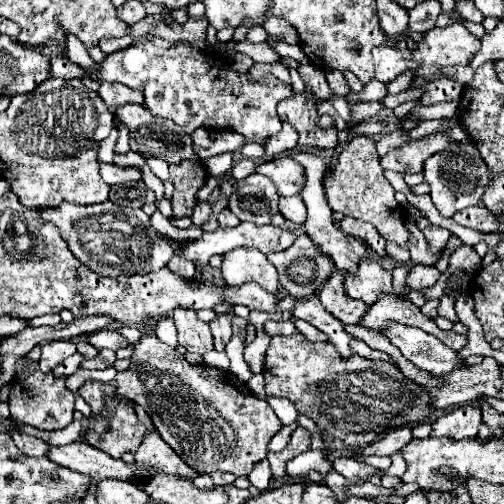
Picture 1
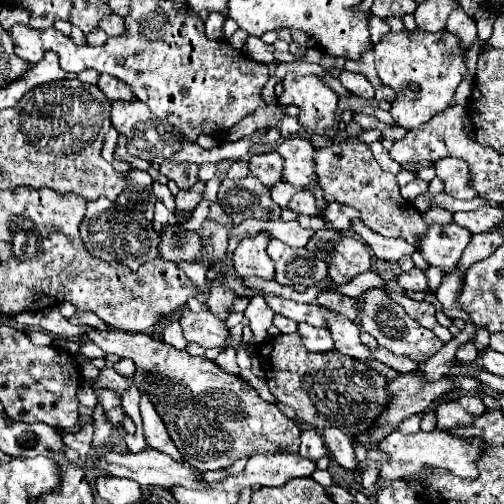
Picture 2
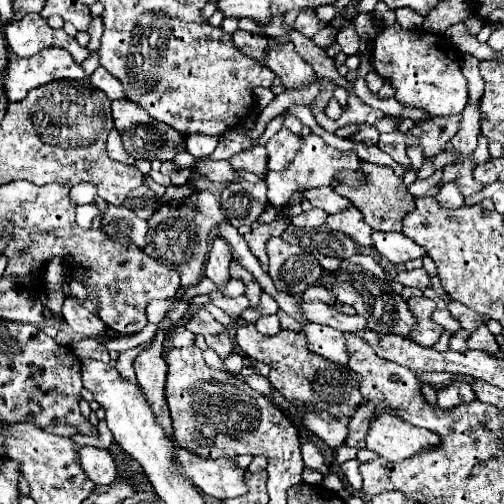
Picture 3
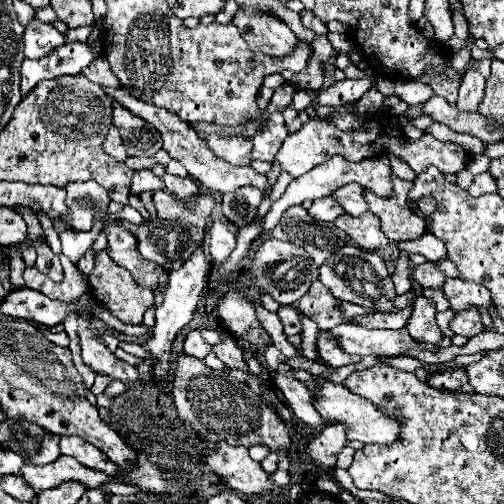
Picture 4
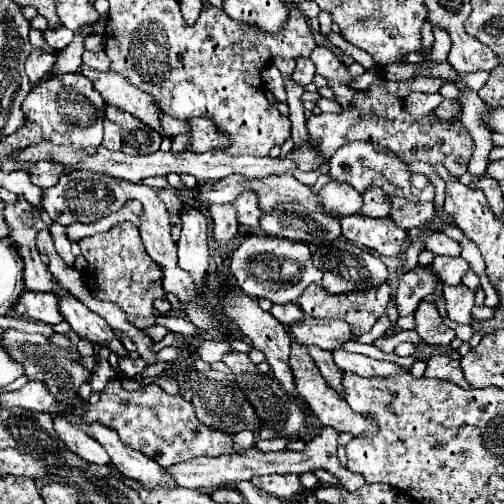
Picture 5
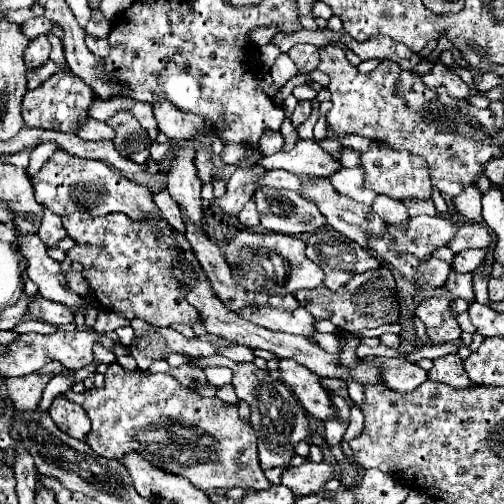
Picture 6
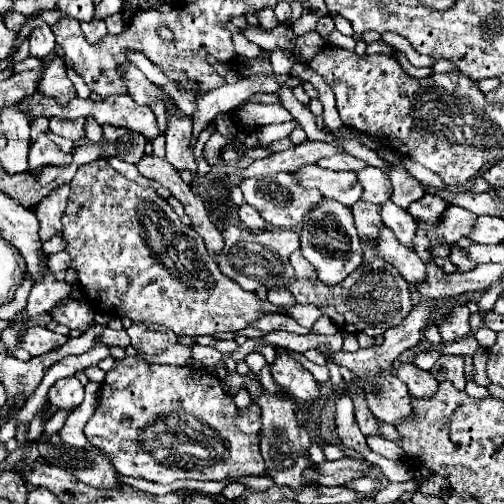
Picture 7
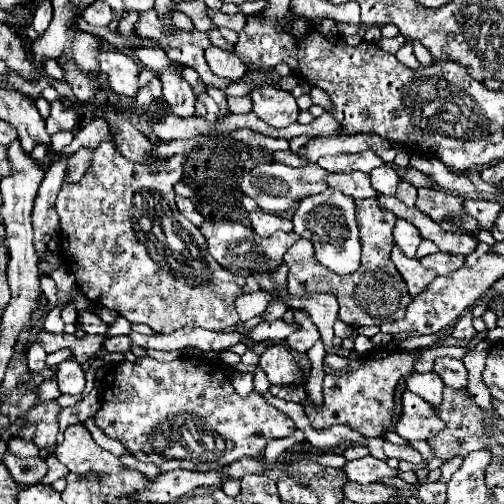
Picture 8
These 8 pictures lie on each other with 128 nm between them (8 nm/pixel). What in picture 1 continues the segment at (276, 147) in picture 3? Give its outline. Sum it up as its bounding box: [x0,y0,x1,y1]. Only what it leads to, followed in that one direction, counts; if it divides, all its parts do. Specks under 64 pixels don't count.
[290,150,370,274]

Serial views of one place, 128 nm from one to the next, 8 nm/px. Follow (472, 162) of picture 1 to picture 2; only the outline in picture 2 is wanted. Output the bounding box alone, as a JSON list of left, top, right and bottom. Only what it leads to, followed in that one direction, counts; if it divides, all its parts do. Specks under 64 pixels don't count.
[434,158,476,200]

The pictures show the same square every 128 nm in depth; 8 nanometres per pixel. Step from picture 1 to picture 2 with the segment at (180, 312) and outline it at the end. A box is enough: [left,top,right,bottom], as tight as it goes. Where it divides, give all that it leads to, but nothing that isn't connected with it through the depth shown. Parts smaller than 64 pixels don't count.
[180,308,228,348]

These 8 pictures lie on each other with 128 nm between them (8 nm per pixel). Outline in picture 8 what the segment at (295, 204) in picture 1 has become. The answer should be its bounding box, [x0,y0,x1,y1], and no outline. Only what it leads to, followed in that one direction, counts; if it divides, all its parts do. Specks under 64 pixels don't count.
[394,218,422,258]

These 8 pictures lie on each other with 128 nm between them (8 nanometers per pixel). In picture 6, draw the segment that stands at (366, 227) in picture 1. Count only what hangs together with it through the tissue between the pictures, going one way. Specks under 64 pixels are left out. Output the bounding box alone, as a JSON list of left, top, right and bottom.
[446,224,492,252]

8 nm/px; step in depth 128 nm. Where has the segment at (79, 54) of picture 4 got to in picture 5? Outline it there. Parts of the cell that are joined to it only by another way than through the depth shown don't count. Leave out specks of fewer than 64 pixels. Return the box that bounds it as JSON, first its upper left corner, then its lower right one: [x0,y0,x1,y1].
[26,34,104,86]

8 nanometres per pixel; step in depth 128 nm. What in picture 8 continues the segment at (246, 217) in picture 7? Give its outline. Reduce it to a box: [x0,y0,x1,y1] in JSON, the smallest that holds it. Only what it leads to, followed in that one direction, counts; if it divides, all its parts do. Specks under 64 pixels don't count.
[248,210,292,236]

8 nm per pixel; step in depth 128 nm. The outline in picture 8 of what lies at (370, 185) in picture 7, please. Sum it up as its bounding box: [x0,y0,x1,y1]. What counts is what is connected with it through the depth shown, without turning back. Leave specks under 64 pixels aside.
[368,164,400,196]

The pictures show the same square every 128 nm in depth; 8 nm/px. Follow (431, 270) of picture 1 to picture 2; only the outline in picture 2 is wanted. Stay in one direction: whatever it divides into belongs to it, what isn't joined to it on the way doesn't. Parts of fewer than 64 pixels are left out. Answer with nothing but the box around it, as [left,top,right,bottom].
[398,268,428,292]

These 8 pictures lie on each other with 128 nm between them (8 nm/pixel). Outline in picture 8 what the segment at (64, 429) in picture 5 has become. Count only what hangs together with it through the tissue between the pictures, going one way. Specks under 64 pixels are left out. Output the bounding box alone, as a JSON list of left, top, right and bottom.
[56,358,84,394]

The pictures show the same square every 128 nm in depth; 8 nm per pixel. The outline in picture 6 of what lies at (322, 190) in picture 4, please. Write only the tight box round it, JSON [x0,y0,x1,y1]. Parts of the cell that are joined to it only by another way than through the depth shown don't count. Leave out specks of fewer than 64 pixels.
[360,142,432,200]

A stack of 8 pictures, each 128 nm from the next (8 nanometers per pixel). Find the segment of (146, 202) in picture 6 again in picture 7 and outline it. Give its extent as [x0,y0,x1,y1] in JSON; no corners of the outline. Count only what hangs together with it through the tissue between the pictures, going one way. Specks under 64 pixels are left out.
[28,134,72,176]

